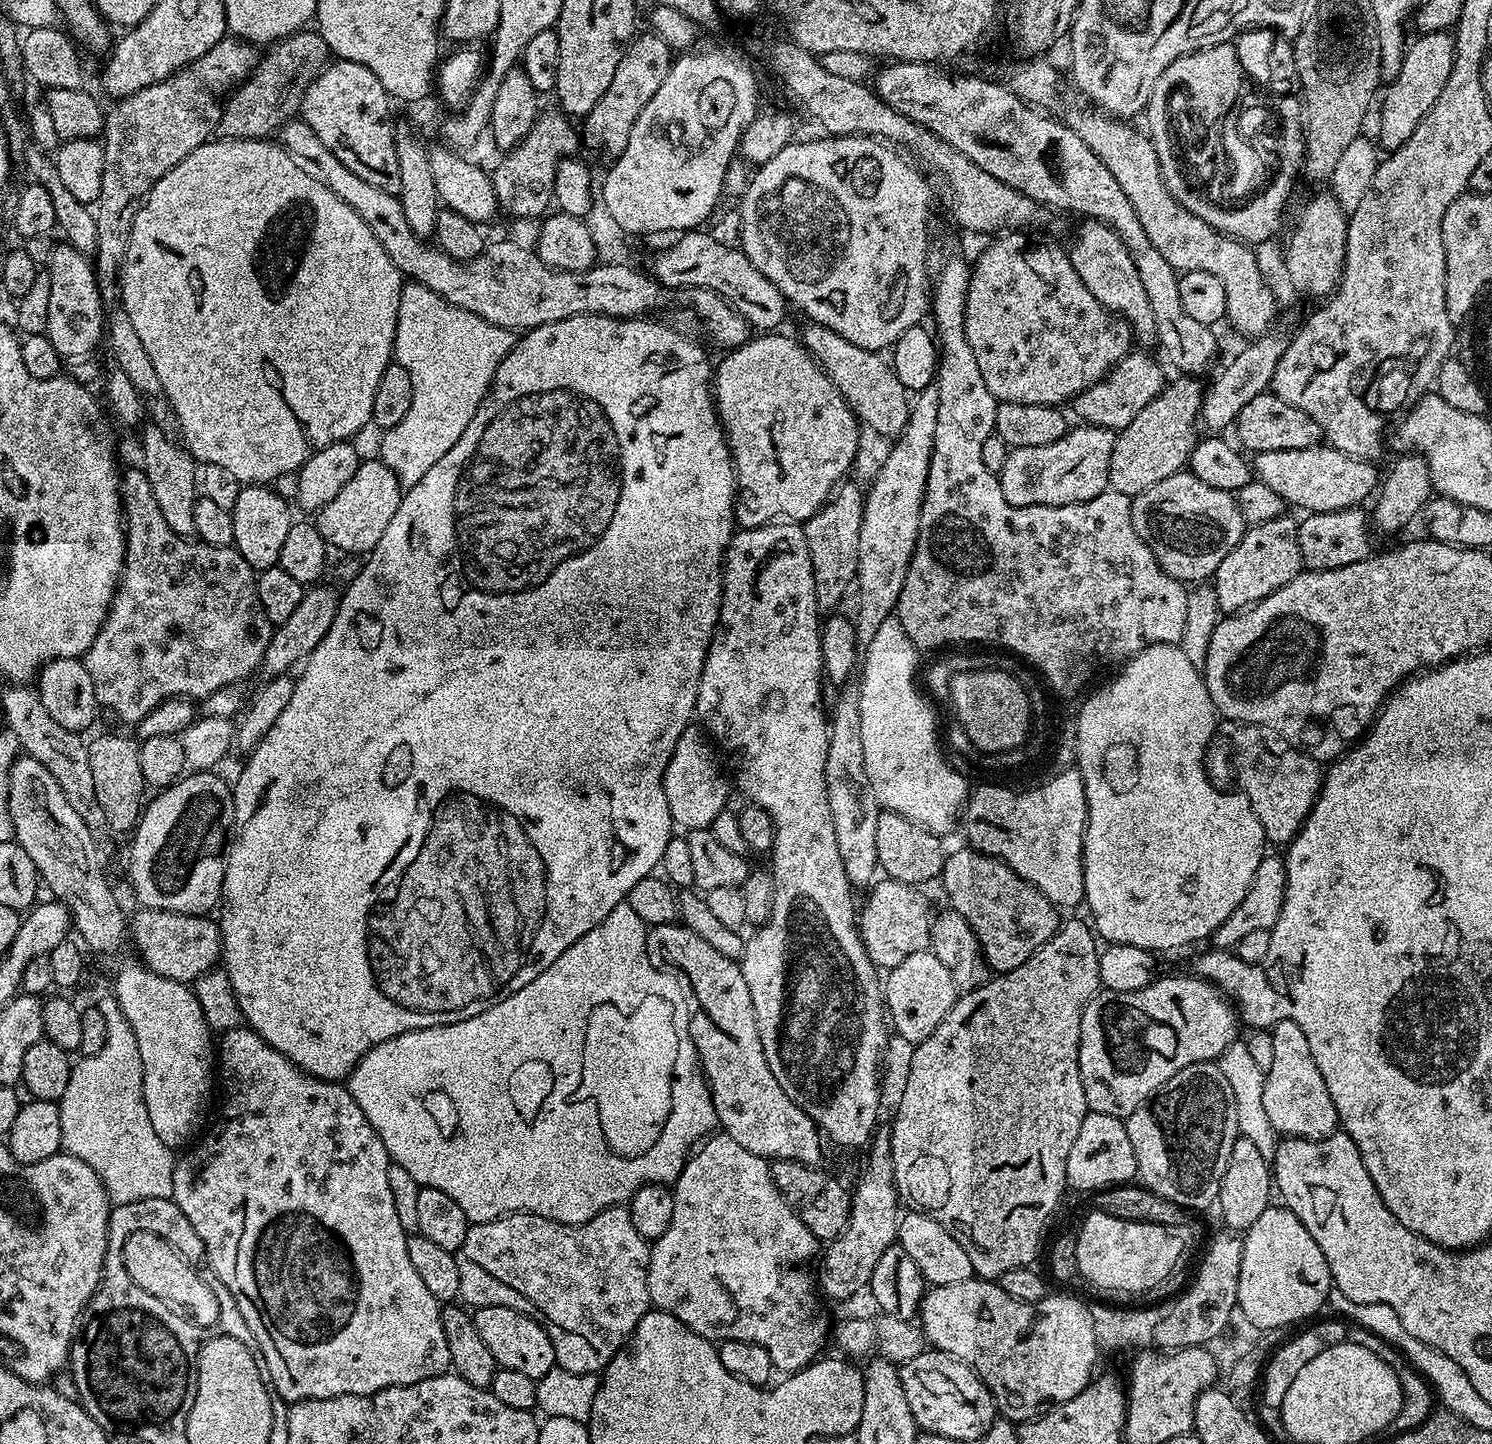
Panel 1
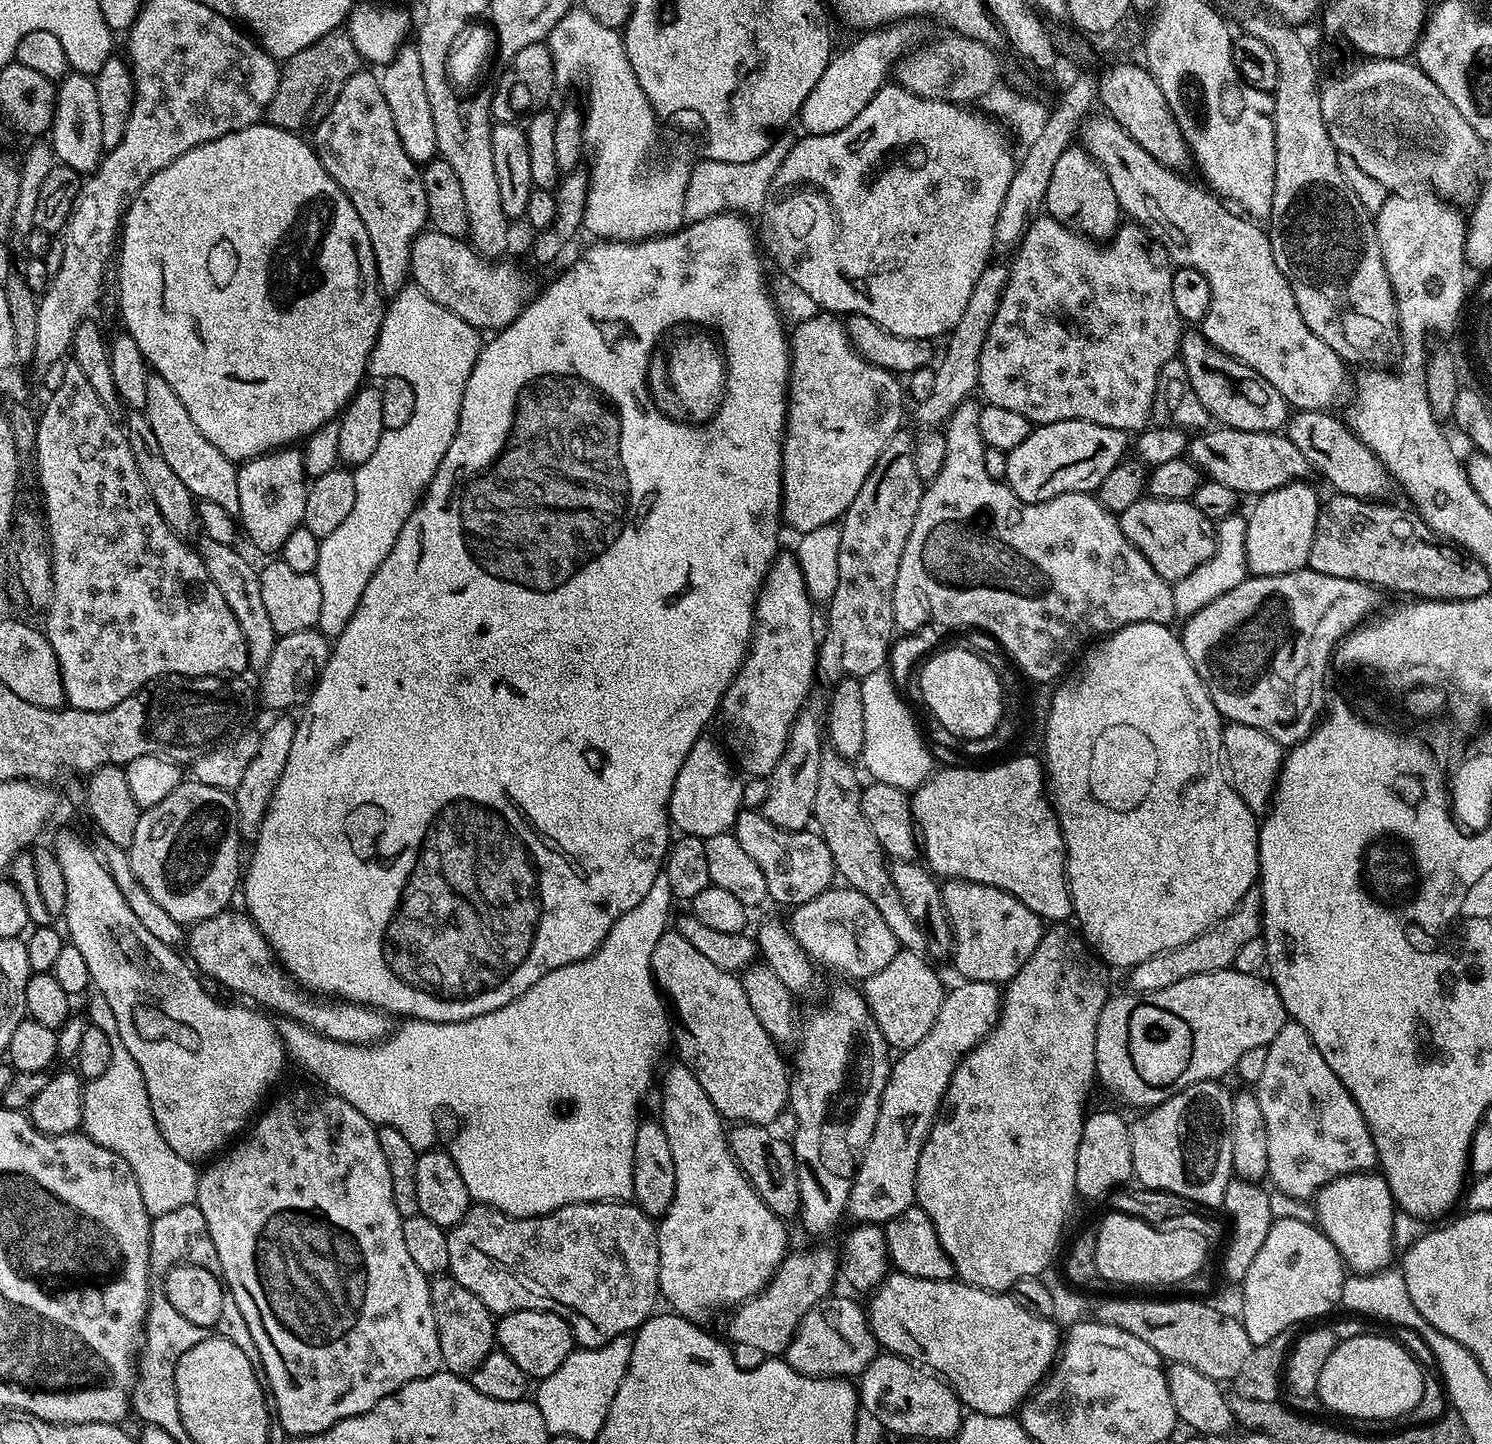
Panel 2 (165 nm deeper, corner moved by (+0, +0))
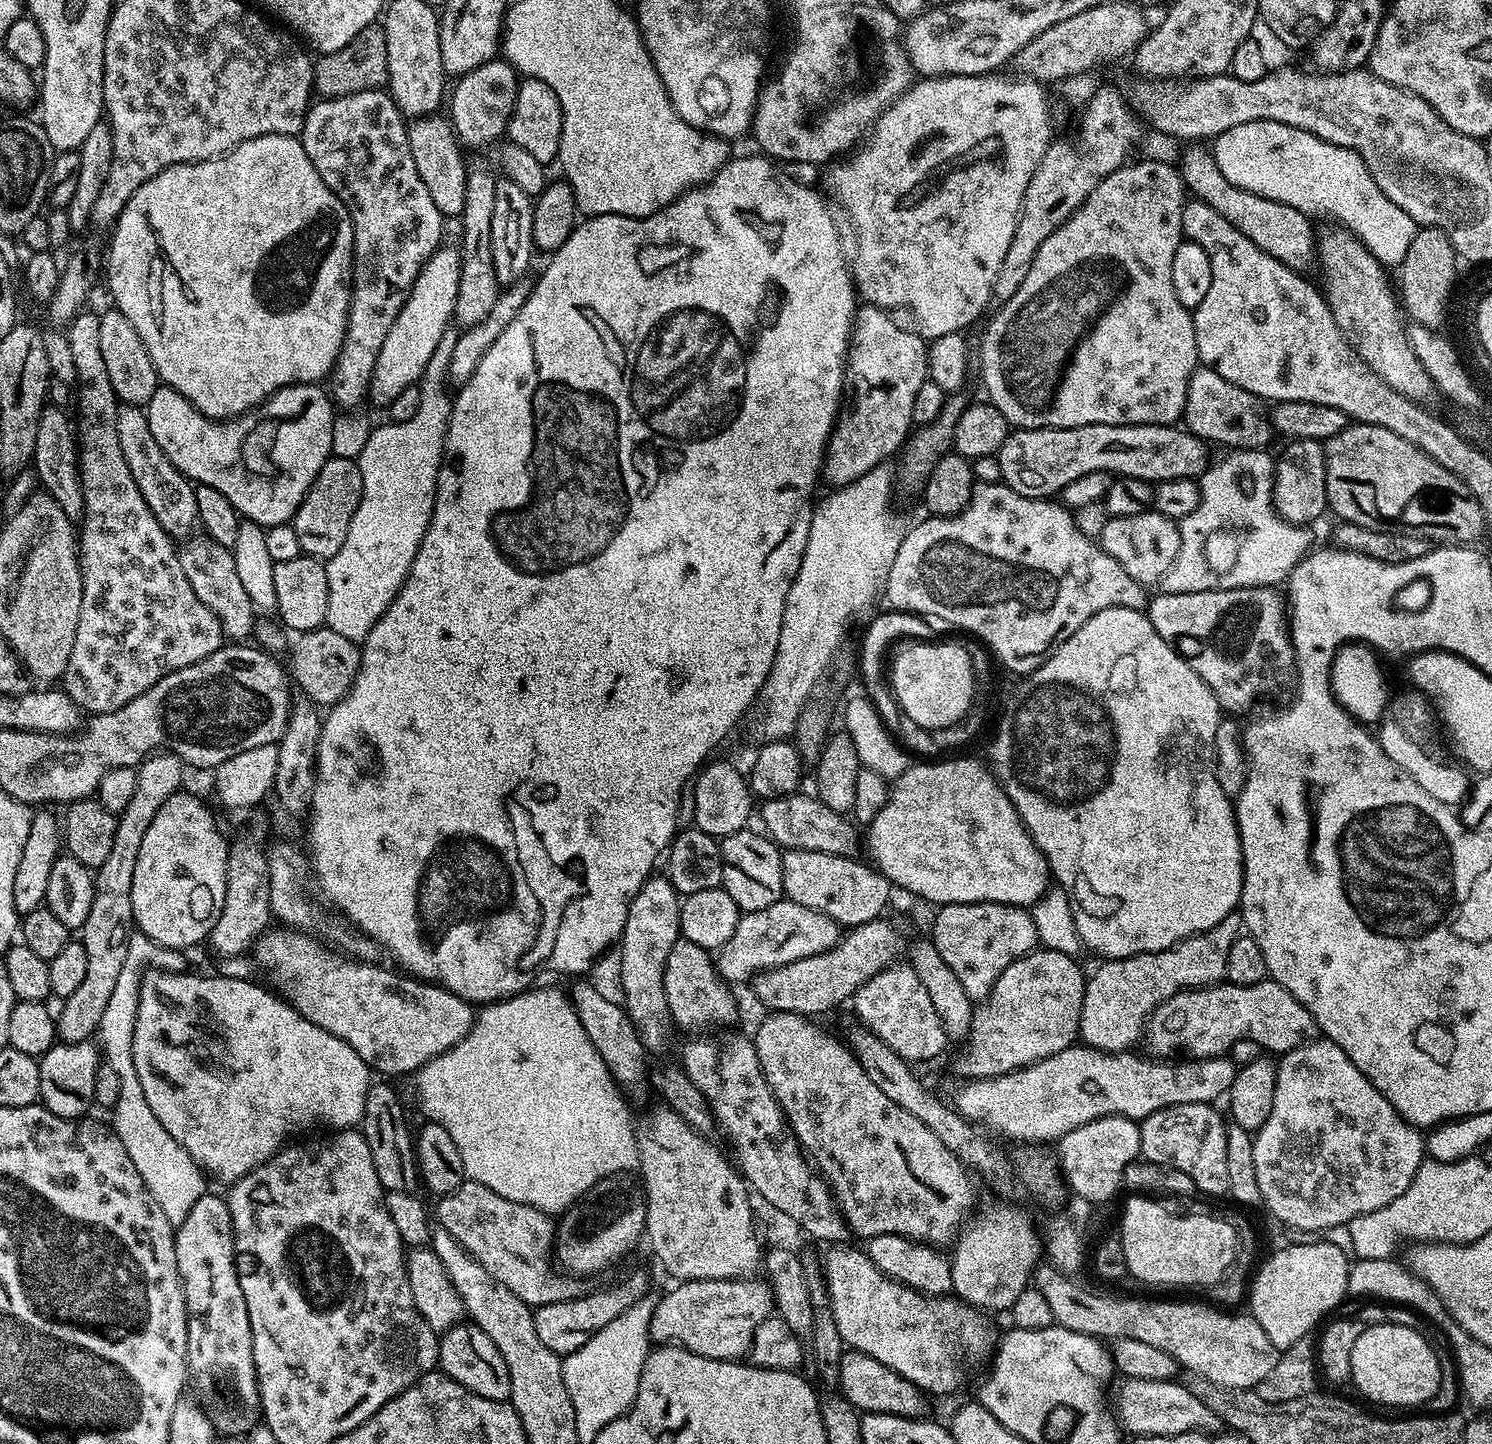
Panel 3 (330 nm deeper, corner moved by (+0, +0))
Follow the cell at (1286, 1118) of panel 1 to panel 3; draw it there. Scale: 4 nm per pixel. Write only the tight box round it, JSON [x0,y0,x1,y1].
[1254,1038,1426,1234]

